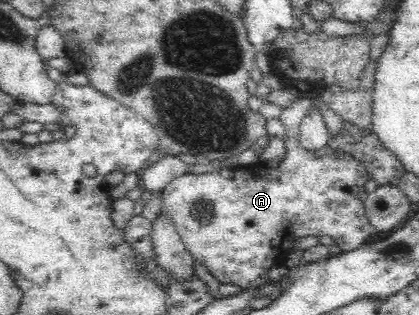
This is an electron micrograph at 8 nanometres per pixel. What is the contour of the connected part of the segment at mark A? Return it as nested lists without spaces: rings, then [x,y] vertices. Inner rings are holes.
[[[309,95],[300,96],[295,102],[285,108],[281,112],[281,123],[285,130],[286,138],[286,153],[281,162],[281,164],[275,168],[257,168],[253,166],[253,170],[245,170],[236,168],[222,167],[218,170],[201,173],[197,175],[181,175],[175,176],[169,184],[165,185],[165,188],[161,191],[162,194],[162,209],[161,211],[170,216],[171,220],[174,220],[175,228],[179,233],[179,236],[184,242],[185,248],[191,253],[195,262],[203,265],[210,274],[212,274],[218,282],[223,284],[232,284],[233,286],[239,286],[242,289],[255,289],[261,287],[263,284],[267,283],[269,270],[275,267],[281,267],[281,262],[285,259],[287,254],[291,252],[291,244],[296,242],[303,236],[331,236],[335,240],[335,244],[341,246],[342,250],[349,252],[359,248],[365,240],[372,238],[377,234],[376,228],[369,222],[369,219],[366,217],[366,210],[364,207],[364,201],[361,201],[357,194],[359,189],[369,180],[369,176],[366,173],[365,167],[357,160],[355,157],[352,157],[350,154],[344,153],[343,151],[335,150],[331,148],[328,144],[319,150],[310,151],[301,146],[301,143],[297,140],[297,132],[299,132],[299,127],[303,118],[309,114],[311,108],[317,108],[321,111],[321,99],[311,98]]]

